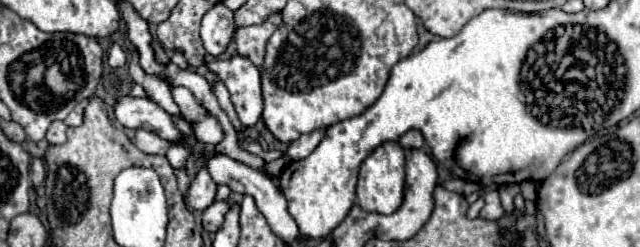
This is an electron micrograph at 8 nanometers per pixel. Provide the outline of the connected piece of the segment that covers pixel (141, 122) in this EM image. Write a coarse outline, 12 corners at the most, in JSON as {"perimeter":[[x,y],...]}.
{"perimeter":[[123,96],[115,118],[177,144],[187,140],[149,98]]}

